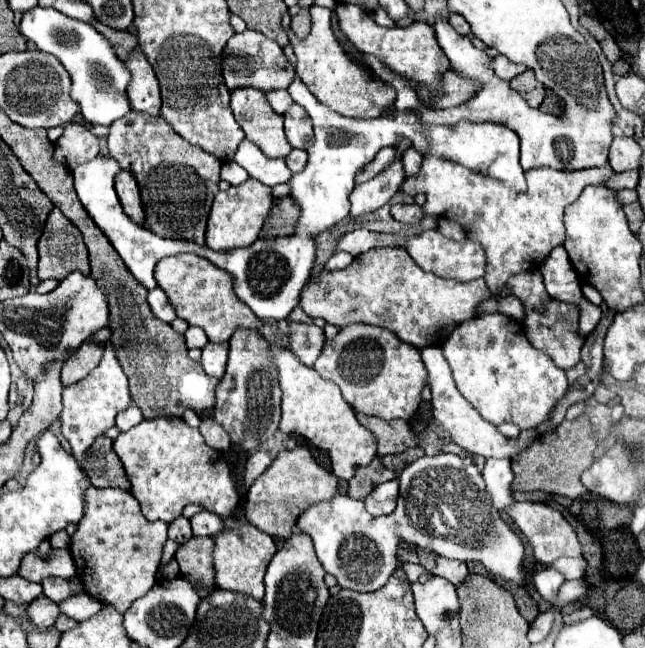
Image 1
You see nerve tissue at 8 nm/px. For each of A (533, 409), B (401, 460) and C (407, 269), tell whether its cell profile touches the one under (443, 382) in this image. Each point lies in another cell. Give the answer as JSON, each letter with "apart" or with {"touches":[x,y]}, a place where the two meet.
{"A":{"touches":[462,394]},"B":"apart","C":{"touches":[432,345]}}

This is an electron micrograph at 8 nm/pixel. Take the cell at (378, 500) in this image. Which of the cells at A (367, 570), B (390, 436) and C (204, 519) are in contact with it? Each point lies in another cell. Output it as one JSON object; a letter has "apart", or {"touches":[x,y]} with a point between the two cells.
{"A":{"touches":[379,515]},"B":"apart","C":"apart"}

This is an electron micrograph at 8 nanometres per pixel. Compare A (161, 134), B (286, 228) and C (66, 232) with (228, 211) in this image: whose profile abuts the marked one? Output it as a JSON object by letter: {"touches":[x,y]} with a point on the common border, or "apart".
{"A":{"touches":[208,216]},"B":{"touches":[266,218]},"C":"apart"}

